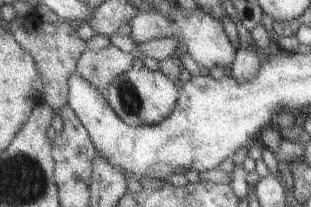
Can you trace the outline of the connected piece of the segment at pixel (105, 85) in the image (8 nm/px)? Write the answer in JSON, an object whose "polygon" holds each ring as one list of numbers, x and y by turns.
{"polygon":[[112,44,98,51,89,49,79,60,77,72,97,88,107,91,121,73,134,67,135,57]]}

